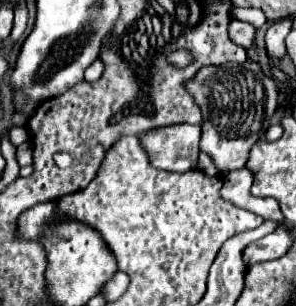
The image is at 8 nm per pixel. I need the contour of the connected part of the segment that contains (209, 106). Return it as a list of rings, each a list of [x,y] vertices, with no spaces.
[[[247,59],[245,63],[231,61],[223,65],[201,67],[197,75],[185,83],[185,89],[203,113],[199,149],[213,159],[221,175],[243,167],[249,159],[249,149],[267,131],[271,115],[277,111],[277,83],[263,73],[257,61]]]

